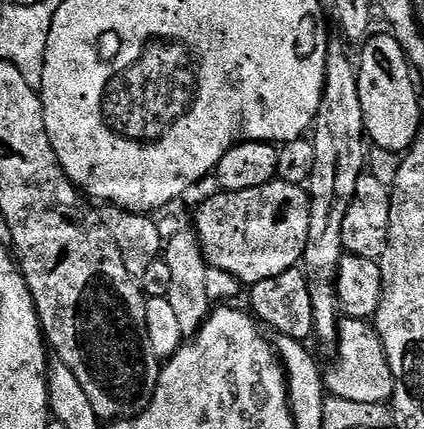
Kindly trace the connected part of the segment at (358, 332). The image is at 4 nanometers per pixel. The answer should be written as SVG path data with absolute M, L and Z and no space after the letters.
M346 319L343 322L342 330L341 325L337 330L338 358L324 373L327 390L335 397L353 399L355 403L387 404L393 398L395 383L382 336L369 320Z

